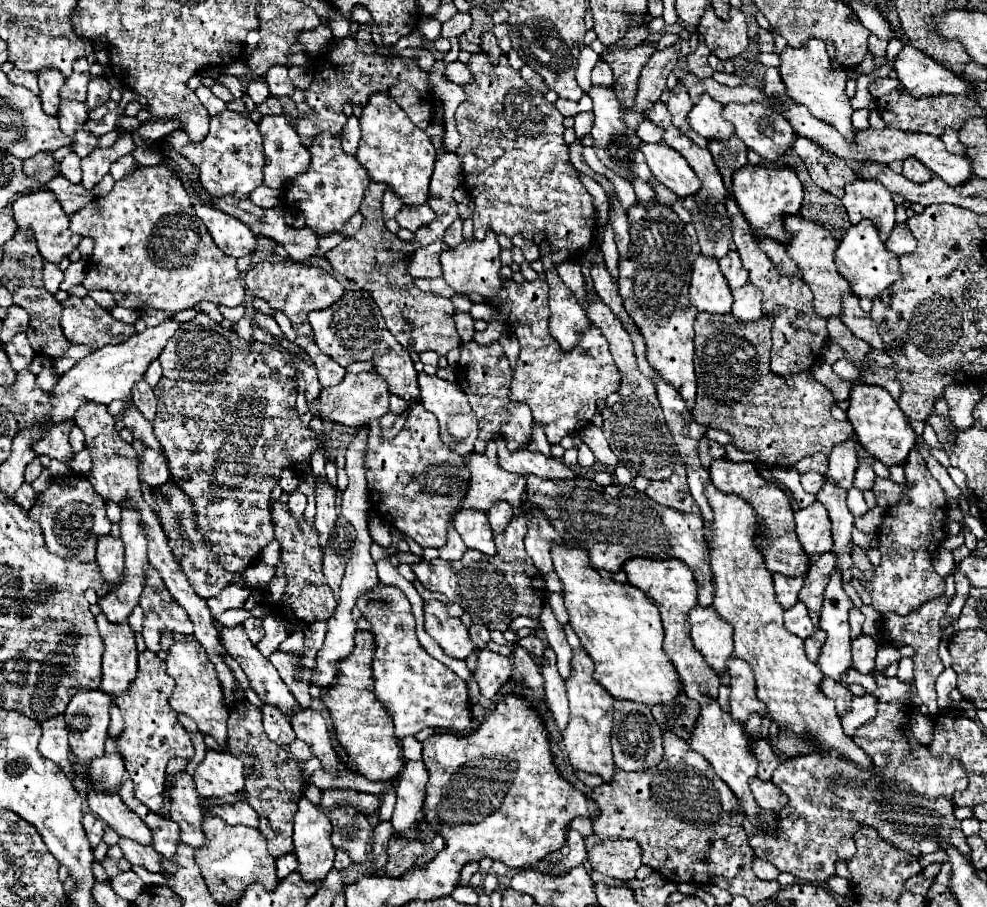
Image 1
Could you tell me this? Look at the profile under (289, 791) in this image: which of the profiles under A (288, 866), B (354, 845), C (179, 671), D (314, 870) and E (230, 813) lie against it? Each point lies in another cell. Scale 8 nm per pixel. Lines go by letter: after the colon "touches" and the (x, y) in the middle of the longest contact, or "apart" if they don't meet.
A: touches (284, 853)
B: apart
C: touches (226, 727)
D: touches (292, 823)
E: touches (255, 811)

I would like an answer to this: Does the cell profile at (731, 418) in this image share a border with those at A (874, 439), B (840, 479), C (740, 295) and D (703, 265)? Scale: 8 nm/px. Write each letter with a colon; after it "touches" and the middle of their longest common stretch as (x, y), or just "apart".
A: touches (852, 427)
B: touches (839, 443)
C: touches (744, 321)
D: touches (713, 313)

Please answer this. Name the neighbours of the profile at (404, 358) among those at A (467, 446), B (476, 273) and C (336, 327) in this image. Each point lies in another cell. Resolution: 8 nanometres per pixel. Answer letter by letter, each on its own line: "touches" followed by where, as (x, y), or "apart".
A: touches (418, 386)
B: apart
C: touches (378, 344)

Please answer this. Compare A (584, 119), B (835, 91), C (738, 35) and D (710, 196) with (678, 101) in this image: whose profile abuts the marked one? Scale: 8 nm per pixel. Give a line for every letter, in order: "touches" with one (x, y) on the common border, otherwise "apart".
A: apart
B: apart
C: apart
D: touches (681, 131)

